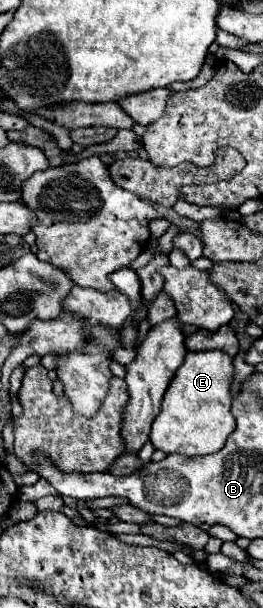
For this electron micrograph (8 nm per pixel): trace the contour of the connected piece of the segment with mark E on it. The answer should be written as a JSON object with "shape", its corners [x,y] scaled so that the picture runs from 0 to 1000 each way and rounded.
{"shape":[[[844,576],[707,582],[700,599],[669,609],[624,648],[608,681],[570,711],[570,727],[593,740],[616,740],[624,747],[669,743],[700,750],[783,750],[852,734],[897,701],[875,678],[875,632],[890,625],[882,592],[890,589]]]}

